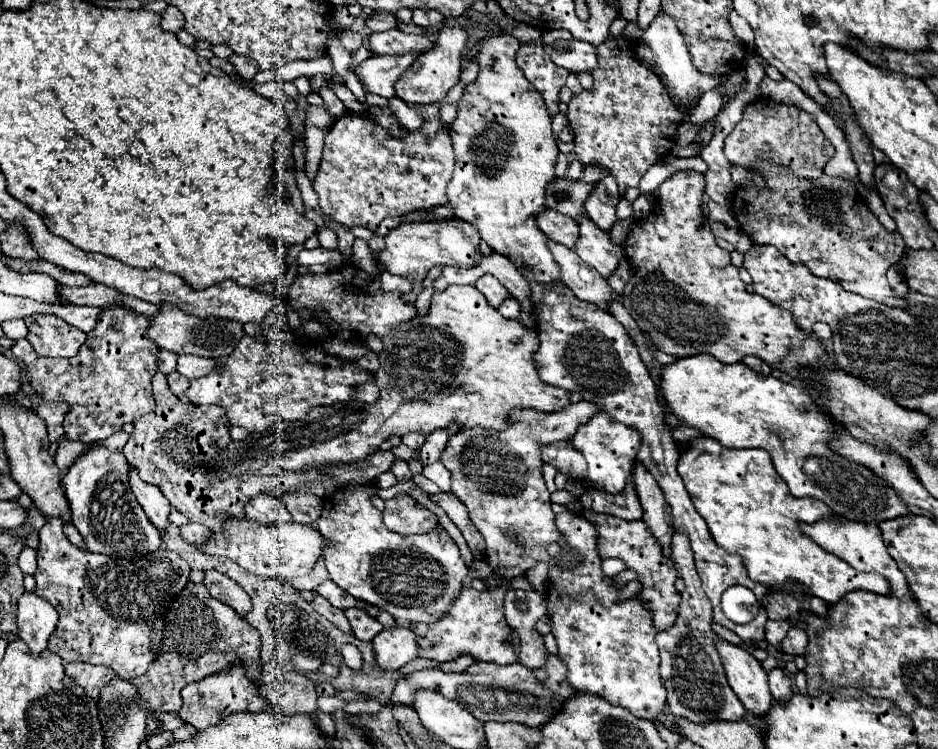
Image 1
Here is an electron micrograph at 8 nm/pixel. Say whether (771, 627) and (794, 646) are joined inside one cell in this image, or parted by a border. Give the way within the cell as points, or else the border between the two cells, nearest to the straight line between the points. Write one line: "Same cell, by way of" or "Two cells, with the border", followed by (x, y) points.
Two cells, with the border (781, 644), (781, 641), (786, 637), (788, 630), (790, 630), (791, 627), (793, 627)

